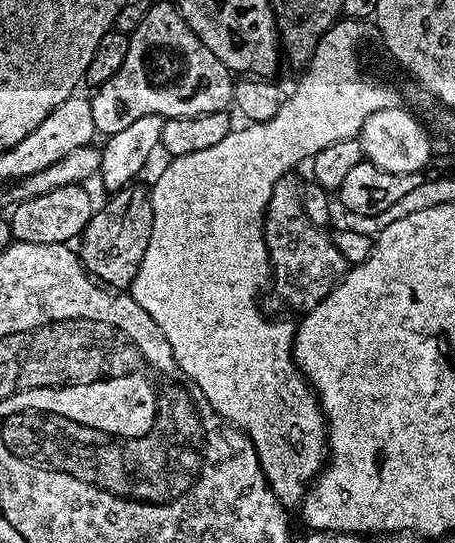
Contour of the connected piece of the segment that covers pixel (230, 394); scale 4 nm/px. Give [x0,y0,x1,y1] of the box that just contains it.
[129,17,401,509]

